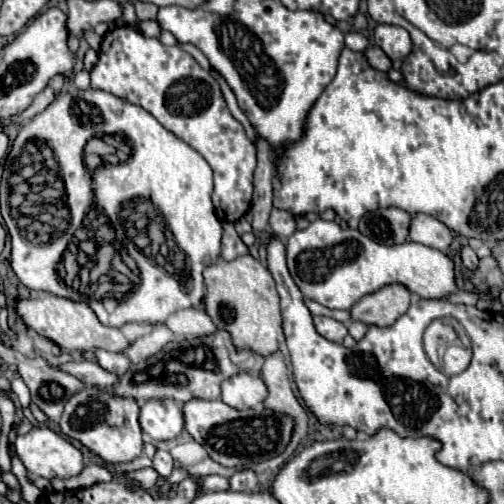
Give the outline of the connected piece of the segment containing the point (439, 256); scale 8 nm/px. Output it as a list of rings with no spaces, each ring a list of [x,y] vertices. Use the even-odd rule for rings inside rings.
[[[316,219],[302,231],[294,231],[286,243],[288,271],[304,297],[314,299],[328,309],[350,309],[360,297],[378,291],[384,285],[404,285],[422,299],[442,299],[458,291],[454,279],[454,261],[446,253],[406,241],[402,245],[380,245],[354,229],[340,229],[334,221]]]

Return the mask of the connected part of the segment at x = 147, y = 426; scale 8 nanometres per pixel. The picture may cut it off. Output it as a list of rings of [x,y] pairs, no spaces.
[[[172,399],[164,401],[146,401],[140,407],[138,423],[146,435],[154,441],[168,441],[178,437],[184,429],[182,423],[182,407]]]

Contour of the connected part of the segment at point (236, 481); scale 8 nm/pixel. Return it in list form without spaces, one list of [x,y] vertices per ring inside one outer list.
[[[242,469],[230,477],[230,489],[232,491],[256,491],[258,489],[258,477],[252,469]]]

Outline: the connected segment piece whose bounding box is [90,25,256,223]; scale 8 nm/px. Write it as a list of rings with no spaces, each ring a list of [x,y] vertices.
[[[118,25],[102,37],[98,63],[92,73],[92,87],[110,91],[130,103],[144,107],[168,131],[196,149],[214,171],[214,209],[220,221],[234,223],[250,209],[256,147],[246,137],[222,97],[216,79],[180,47],[166,47],[160,39],[146,37],[130,25]]]

